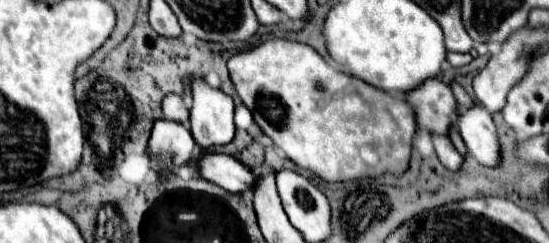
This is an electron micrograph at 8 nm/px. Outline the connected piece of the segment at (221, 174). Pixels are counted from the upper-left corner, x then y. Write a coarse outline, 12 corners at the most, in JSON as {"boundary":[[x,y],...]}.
{"boundary":[[203,155],[203,179],[231,191],[257,187],[259,175],[231,155]]}

